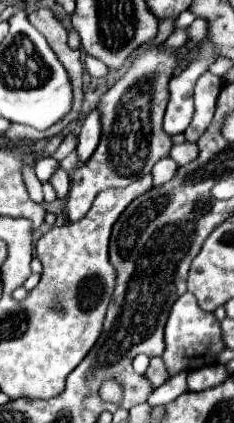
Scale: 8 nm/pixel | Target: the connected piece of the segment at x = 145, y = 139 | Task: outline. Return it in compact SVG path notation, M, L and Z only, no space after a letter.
M157 47L141 53L129 71L101 97L97 109L101 115L101 141L91 159L81 165L71 181L67 195L67 213L71 221L79 221L91 207L95 195L109 187L127 187L129 183L151 173L151 167L167 157L171 137L163 131L163 111L169 101L167 83L177 67L175 53L163 53Z

